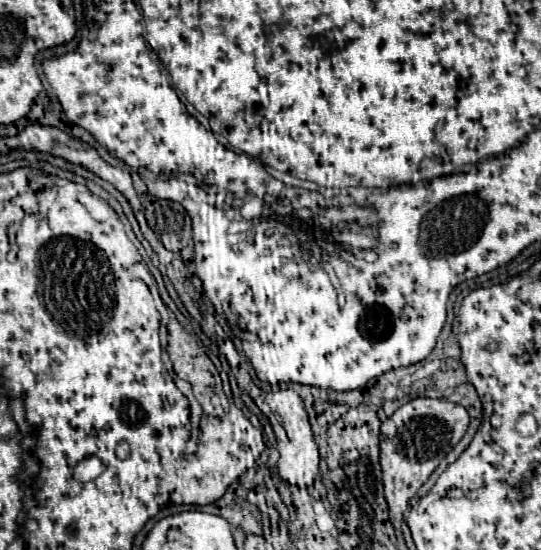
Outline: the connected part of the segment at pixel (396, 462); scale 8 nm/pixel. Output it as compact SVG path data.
M413 399L399 407L381 425L381 469L385 499L389 505L389 519L399 533L403 513L409 499L429 479L445 455L461 441L469 427L469 413L465 407L445 399Z

